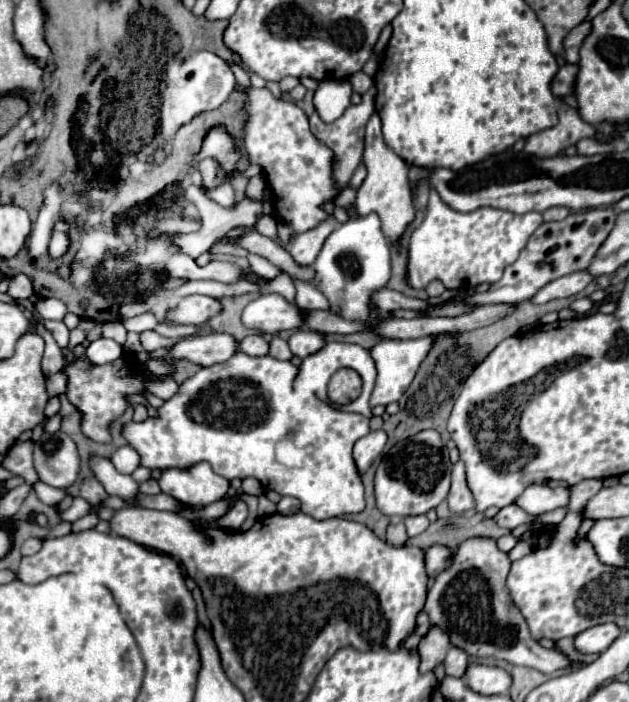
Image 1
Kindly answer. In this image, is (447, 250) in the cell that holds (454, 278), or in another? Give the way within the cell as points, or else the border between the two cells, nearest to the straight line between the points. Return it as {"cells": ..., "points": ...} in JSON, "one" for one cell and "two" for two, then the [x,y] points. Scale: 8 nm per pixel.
{"cells":"one","points":[[465,259]]}

